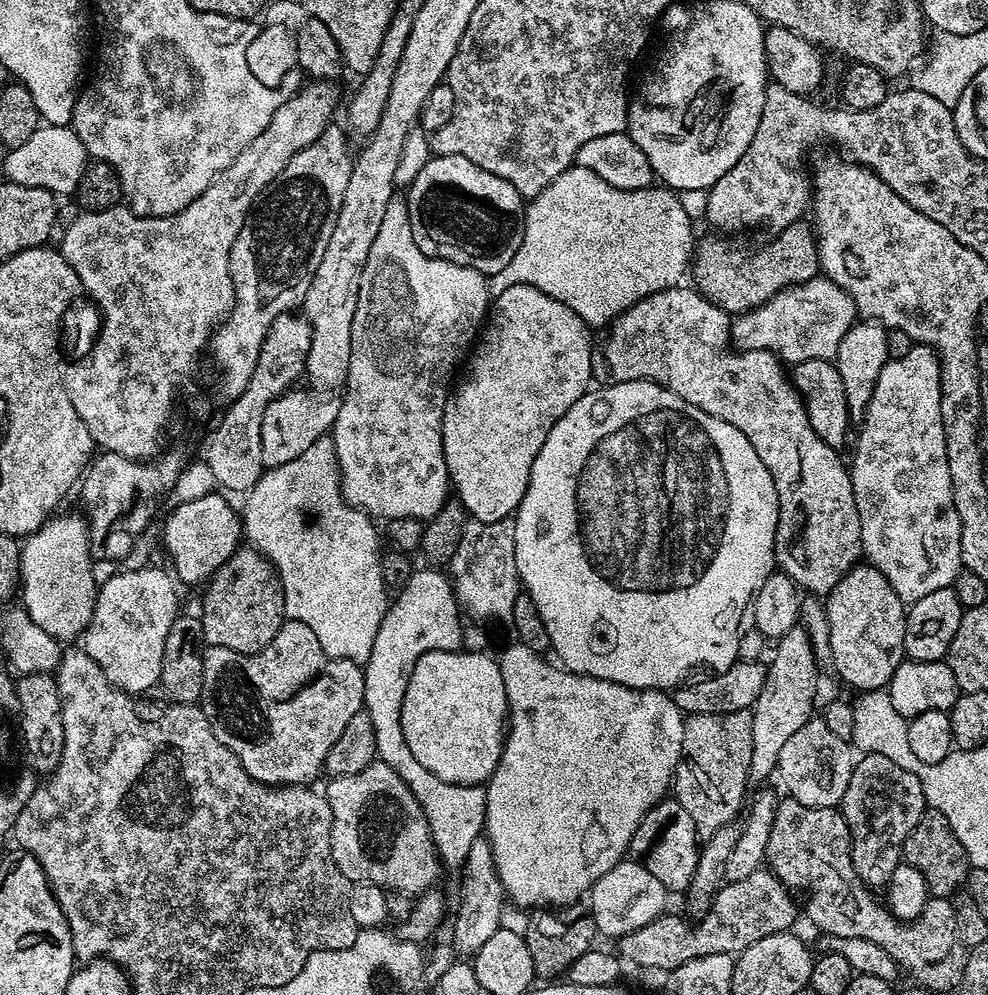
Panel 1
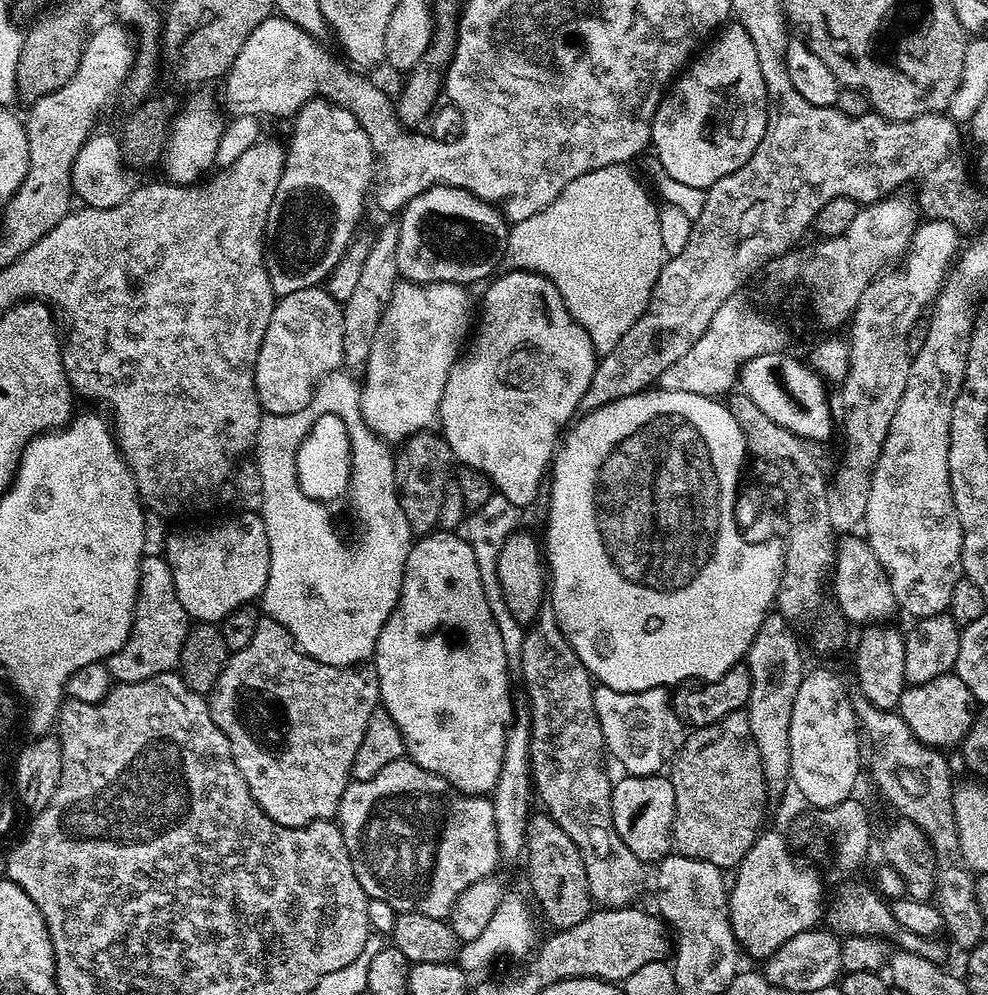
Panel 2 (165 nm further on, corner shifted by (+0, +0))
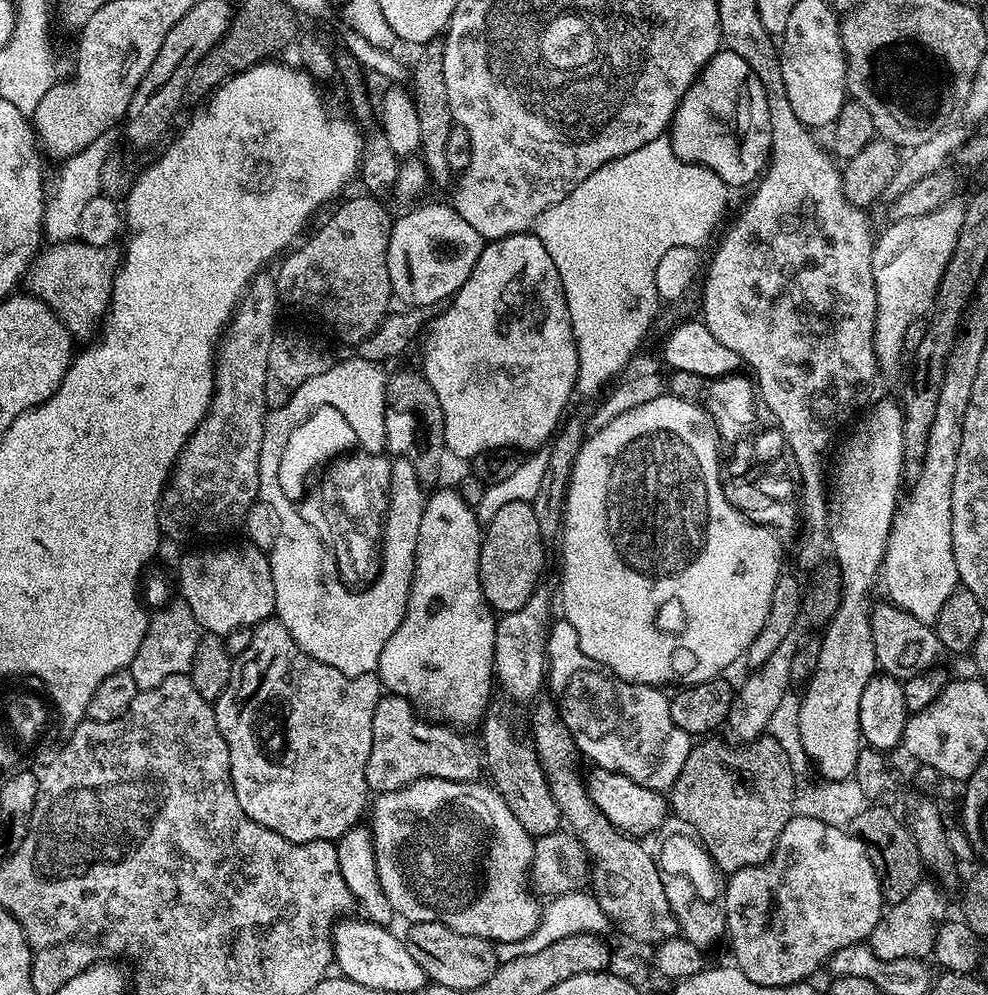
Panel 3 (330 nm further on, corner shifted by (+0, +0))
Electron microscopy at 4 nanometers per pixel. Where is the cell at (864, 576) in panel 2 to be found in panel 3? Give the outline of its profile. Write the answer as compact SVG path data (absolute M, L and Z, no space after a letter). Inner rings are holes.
M883 602L871 609L870 630L876 651L879 671L898 681L906 681L923 672L933 671L937 667L936 659L942 655L940 639L935 627L923 624L918 618L891 602Z

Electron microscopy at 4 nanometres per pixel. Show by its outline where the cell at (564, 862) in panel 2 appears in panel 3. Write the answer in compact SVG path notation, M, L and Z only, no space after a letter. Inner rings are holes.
M485 715L482 721L484 728L484 744L482 740L482 760L486 772L492 775L491 783L496 793L514 810L514 818L522 822L522 830L526 830L534 838L545 836L551 832L559 832L562 828L562 817L558 810L558 802L554 802L554 794L548 785L546 774L540 765L535 744L518 736L508 725L504 716Z

